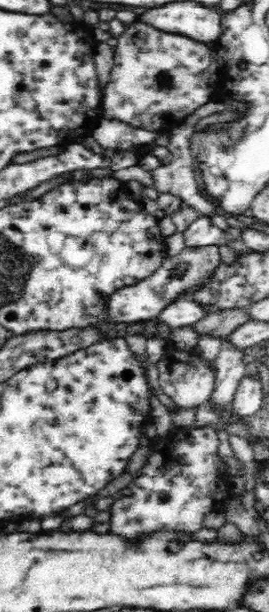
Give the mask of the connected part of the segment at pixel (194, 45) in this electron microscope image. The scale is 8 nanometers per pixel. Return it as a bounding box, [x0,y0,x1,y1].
[100,21,216,132]

